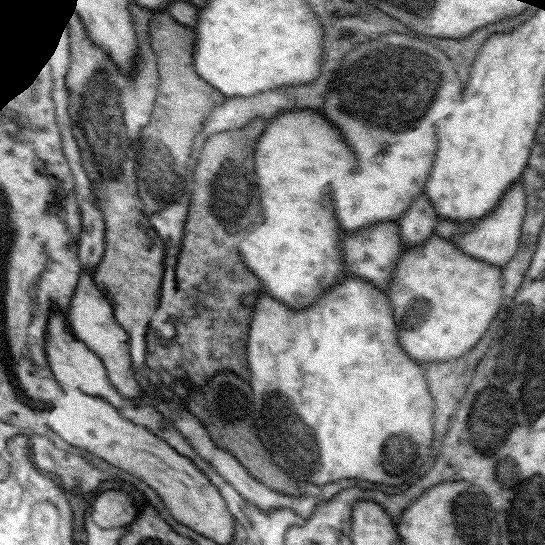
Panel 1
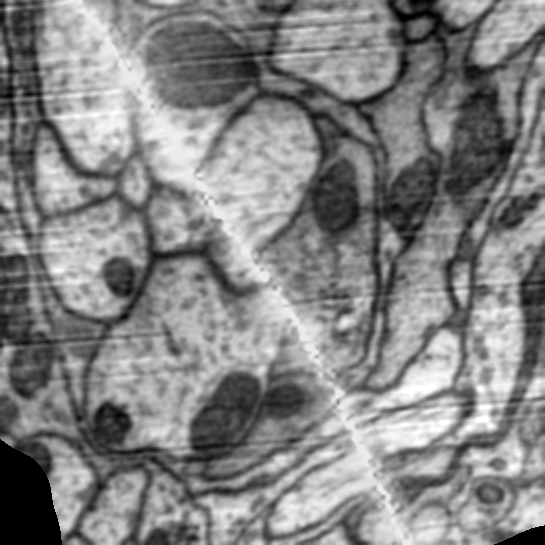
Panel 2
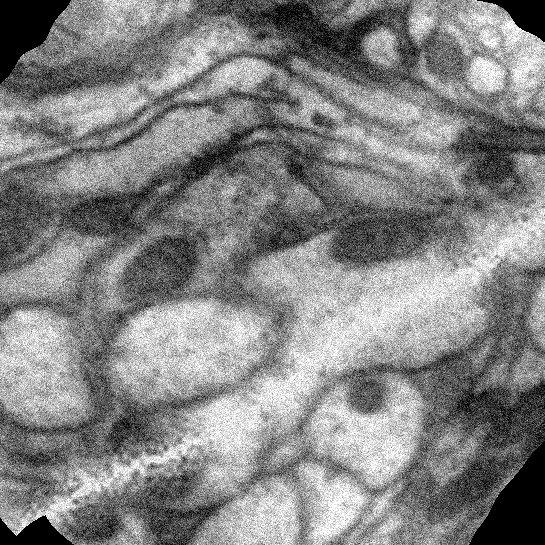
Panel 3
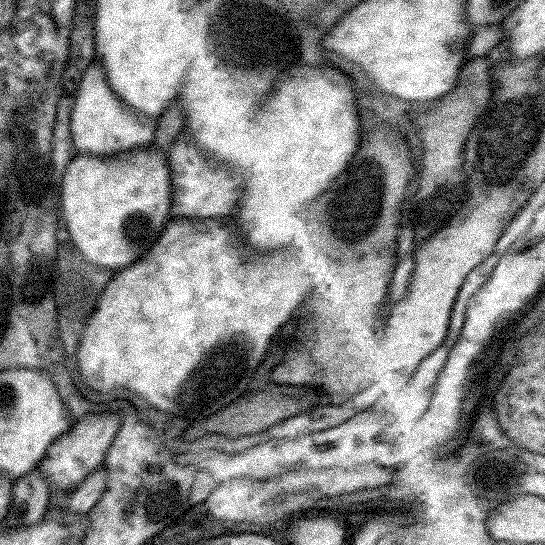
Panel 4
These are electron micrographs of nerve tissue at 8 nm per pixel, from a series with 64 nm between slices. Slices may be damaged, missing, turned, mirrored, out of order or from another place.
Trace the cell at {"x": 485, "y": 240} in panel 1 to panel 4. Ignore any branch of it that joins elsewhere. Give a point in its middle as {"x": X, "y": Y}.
{"x": 102, "y": 122}

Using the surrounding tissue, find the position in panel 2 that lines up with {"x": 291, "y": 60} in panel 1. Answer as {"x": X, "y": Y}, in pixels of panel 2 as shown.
{"x": 298, "y": 63}

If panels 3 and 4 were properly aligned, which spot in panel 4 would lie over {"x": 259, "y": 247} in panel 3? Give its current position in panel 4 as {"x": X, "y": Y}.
{"x": 301, "y": 306}

